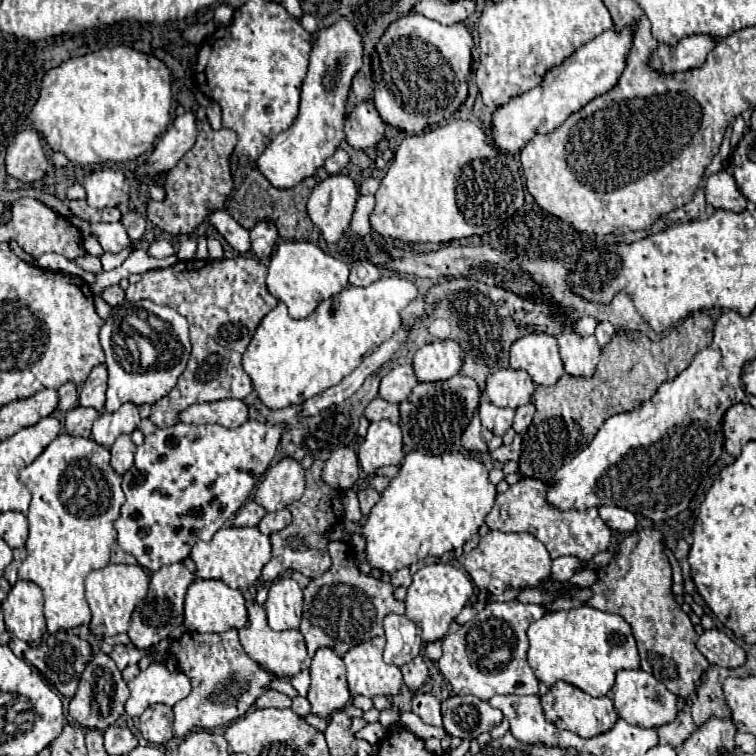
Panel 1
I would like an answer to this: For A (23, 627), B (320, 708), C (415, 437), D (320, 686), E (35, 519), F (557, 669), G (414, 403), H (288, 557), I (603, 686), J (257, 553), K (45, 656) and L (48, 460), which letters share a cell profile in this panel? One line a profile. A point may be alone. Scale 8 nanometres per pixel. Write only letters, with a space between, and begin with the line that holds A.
A
B D
C G
E L
F I
H
J
K

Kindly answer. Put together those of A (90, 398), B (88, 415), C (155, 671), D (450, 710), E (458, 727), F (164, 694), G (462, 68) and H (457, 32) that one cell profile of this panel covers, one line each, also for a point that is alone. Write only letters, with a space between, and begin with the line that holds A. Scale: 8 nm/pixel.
A
B
C F
D E
G H

